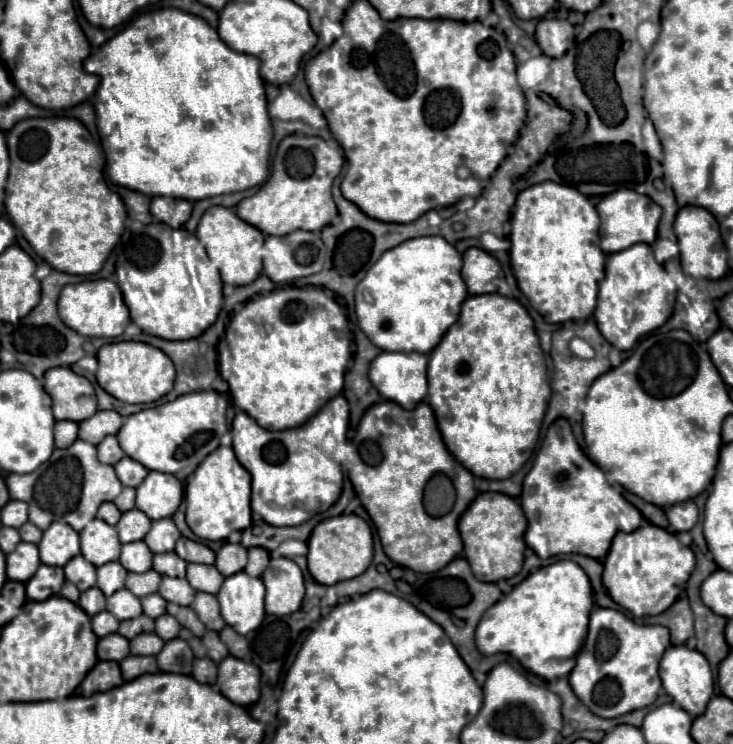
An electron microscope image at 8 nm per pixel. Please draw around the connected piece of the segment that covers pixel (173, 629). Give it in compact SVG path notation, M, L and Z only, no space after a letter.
M161 615L155 619L155 633L163 639L163 641L169 641L169 639L175 639L177 633L179 633L181 625L177 623L177 619L173 619L171 615Z

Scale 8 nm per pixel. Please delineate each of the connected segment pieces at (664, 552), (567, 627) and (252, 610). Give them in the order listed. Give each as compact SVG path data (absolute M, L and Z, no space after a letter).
M647 523L631 533L619 531L603 565L603 585L617 605L635 617L659 615L673 605L679 589L687 583L695 567L695 553L681 545L673 533Z
M557 561L541 567L505 595L505 601L501 599L485 611L475 631L477 649L483 655L509 653L527 671L547 681L565 677L585 641L593 603L589 577L575 561Z
M245 571L229 575L217 593L221 615L237 633L255 631L265 617L265 585Z

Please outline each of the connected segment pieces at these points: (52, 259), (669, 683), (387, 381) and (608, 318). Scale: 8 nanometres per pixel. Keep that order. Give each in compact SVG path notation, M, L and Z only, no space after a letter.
M37 117L23 119L7 133L9 173L5 181L3 205L7 217L21 229L23 237L31 243L35 253L43 257L53 269L71 275L97 273L113 247L117 245L127 212L121 197L105 183L103 167L105 155L101 145L93 143L91 133L79 119L73 117Z
M671 645L659 665L659 675L663 681L663 689L667 691L667 695L673 697L673 701L683 707L685 711L689 711L691 717L701 715L701 711L705 711L711 695L713 695L713 673L709 667L709 661L705 659L705 655L701 655L697 649L689 649L685 645Z
M383 351L371 361L369 379L383 399L397 399L401 407L413 407L427 397L427 355Z
M635 243L607 257L605 279L599 287L597 309L593 313L597 327L615 349L627 351L641 335L661 327L669 319L675 305L675 293L677 287L663 265L657 263L653 249L647 243Z

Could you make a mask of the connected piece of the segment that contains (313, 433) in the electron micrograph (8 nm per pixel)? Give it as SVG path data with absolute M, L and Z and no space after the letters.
M343 395L333 397L303 425L283 431L263 429L245 413L235 415L231 429L233 449L239 463L253 477L251 509L275 527L301 525L315 513L327 511L341 495L343 471L333 459L333 451L345 439L347 429L349 405Z

